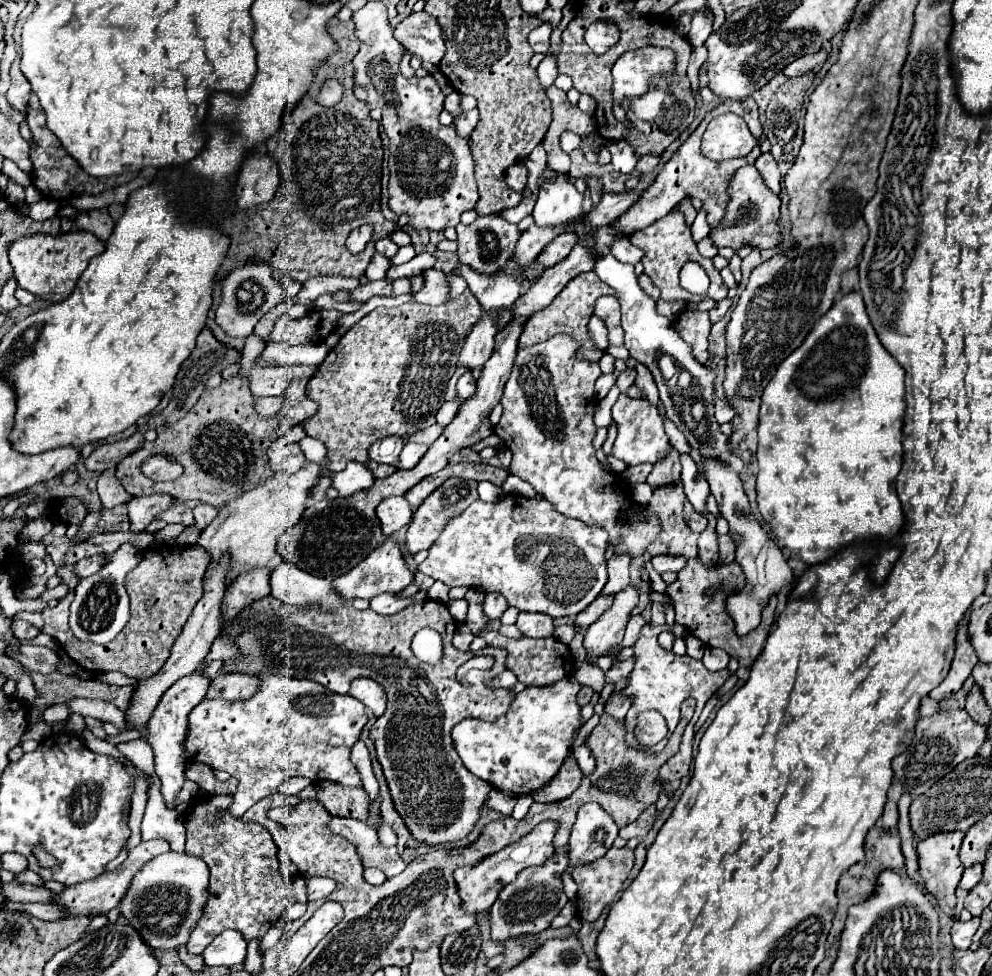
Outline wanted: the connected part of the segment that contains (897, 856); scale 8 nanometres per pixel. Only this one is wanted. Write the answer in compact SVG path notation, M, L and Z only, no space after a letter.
M874 826L870 828L870 832L866 834L866 858L864 858L864 866L854 864L848 872L850 876L864 876L868 880L876 880L878 872L890 868L894 872L904 872L904 856L900 850L900 838L898 834L892 834L888 830L884 830L882 826Z

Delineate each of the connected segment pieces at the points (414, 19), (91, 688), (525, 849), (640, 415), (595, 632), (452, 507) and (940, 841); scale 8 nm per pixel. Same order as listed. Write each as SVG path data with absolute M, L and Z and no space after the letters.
M414 12L394 28L394 38L414 56L422 58L422 66L434 74L444 56L444 40L440 24L428 12Z
M26 670L32 678L38 698L36 706L52 706L52 704L66 704L74 698L100 698L112 702L120 710L128 708L128 700L132 696L132 686L110 686L100 680L78 680L76 676L64 676L58 672L52 674L38 674Z
M552 820L540 822L528 836L514 842L512 846L506 846L502 852L496 852L496 854L488 856L486 860L482 860L480 864L476 864L472 868L470 866L458 868L454 872L454 878L456 878L456 884L458 884L460 898L462 898L462 910L470 912L472 916L476 916L478 912L488 910L494 904L494 900L498 898L500 890L506 884L510 884L520 870L524 870L528 866L544 864L554 854L554 846L552 846L554 832L556 832L556 822L552 822Z
M620 394L616 404L612 406L612 420L616 422L616 428L618 428L612 454L618 460L626 462L628 466L638 466L646 462L656 464L658 460L662 460L662 456L666 456L666 452L670 452L672 444L664 432L664 418L660 410L648 400L634 400L628 394Z
M628 586L614 596L614 604L586 630L584 646L590 656L602 656L612 646L620 644L624 638L624 628L628 624L630 612L638 604L638 588Z
M448 478L436 492L432 492L432 496L428 496L420 508L414 512L414 518L410 522L408 534L406 534L406 544L408 550L412 554L420 552L420 550L428 550L434 540L440 536L442 528L452 520L452 516L460 516L474 500L478 500L478 490L476 490L478 482L474 480L462 480L462 478Z
M942 832L942 834L934 834L928 836L926 840L918 842L918 864L920 864L920 876L924 878L924 884L928 888L928 892L936 898L936 906L948 914L950 918L954 918L954 908L956 908L956 886L962 878L964 866L958 858L958 850L962 844L964 832Z

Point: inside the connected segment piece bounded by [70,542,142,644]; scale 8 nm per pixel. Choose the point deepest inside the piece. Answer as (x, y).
(99, 611)

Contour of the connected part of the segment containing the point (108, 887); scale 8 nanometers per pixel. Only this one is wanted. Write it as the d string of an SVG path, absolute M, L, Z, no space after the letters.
M152 840L152 842L140 842L136 848L130 850L128 858L116 868L116 870L110 870L110 872L104 872L102 876L98 876L96 880L88 880L88 882L82 882L82 884L76 884L76 886L70 886L70 888L64 888L62 892L54 894L54 900L52 904L60 906L62 908L62 918L68 918L68 916L100 916L100 914L108 914L112 908L116 908L122 900L122 896L126 894L134 874L138 872L138 868L142 868L148 860L152 860L154 856L162 854L162 852L168 852L168 842L166 840Z

